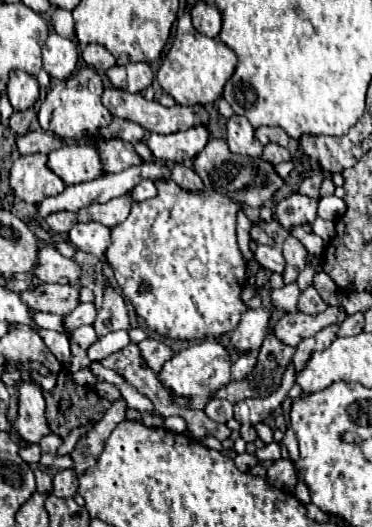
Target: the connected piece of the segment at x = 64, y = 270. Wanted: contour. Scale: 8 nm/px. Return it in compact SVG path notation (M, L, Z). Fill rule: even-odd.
M41 246L37 250L33 274L43 282L75 284L79 280L79 266L73 260L61 256L53 246Z

